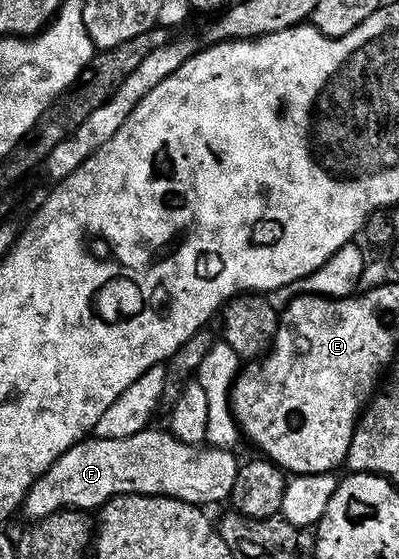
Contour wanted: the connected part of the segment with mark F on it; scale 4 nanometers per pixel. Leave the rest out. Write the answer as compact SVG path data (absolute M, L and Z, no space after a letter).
M155 426L129 438L88 438L70 448L31 487L21 512L31 522L64 510L82 510L91 514L115 496L168 496L196 506L219 504L222 500L227 502L241 467L241 460L233 453L214 446L200 450L196 445L181 443L170 431L158 432Z

